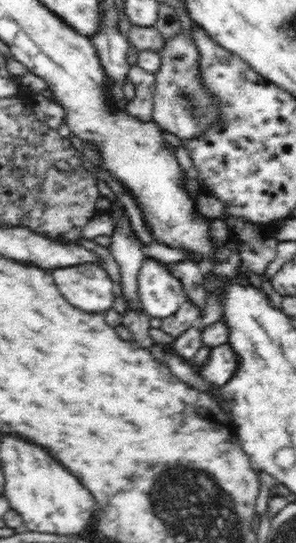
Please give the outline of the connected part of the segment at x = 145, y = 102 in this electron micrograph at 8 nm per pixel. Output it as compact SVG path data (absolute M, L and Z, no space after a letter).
M136 63L135 66L129 67L128 77L134 84L135 96L129 102L127 102L127 104L125 104L125 111L133 115L133 117L137 117L143 121L151 121L154 104L156 75L146 72Z

